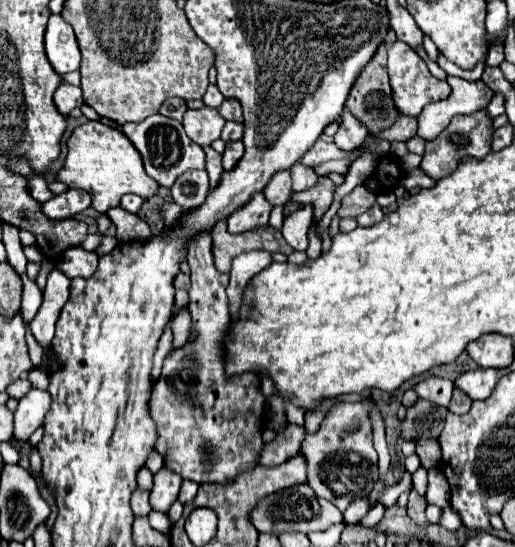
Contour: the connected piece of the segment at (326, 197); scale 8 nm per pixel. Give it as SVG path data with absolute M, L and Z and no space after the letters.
M321 178L311 190L303 190L303 192L293 192L291 198L303 204L315 204L315 214L313 214L313 222L317 222L323 212L331 206L333 202L333 192L335 192L335 184L327 178Z

